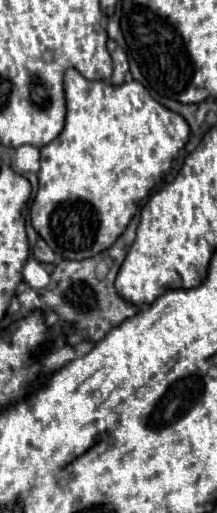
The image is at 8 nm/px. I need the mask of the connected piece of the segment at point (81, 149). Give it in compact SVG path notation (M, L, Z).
M68 68L64 90L68 106L66 126L56 140L40 150L40 188L30 208L30 220L56 254L70 260L84 260L110 248L126 230L138 204L148 198L150 190L172 168L172 160L188 142L190 128L180 114L158 104L136 80L114 86L104 80L86 80L78 70Z

